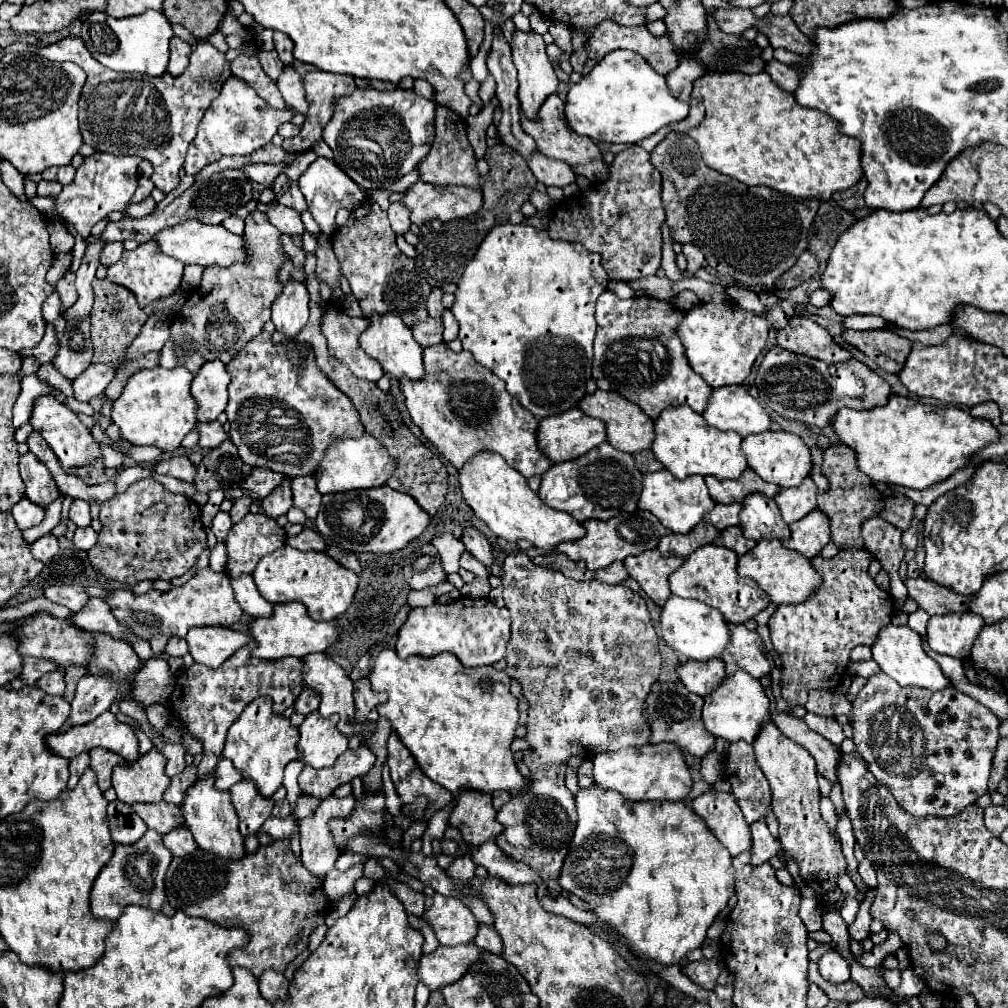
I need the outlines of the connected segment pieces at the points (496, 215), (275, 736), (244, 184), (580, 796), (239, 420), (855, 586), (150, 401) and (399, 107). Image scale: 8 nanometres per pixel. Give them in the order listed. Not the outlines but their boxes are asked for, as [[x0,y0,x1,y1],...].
[[415,143,537,289],[221,697,299,797],[85,169,253,245],[559,785,735,965],[225,331,365,479],[767,549,893,705],[111,369,197,451],[323,85,435,189]]

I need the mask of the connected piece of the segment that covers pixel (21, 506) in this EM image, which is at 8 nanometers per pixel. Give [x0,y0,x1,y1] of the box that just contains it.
[11,497,45,531]

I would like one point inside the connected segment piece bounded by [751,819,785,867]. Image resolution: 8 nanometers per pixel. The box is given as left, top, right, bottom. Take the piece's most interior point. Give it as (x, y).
(765, 846)

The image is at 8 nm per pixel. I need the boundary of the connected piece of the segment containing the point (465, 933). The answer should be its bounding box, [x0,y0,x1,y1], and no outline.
[423,893,479,945]

